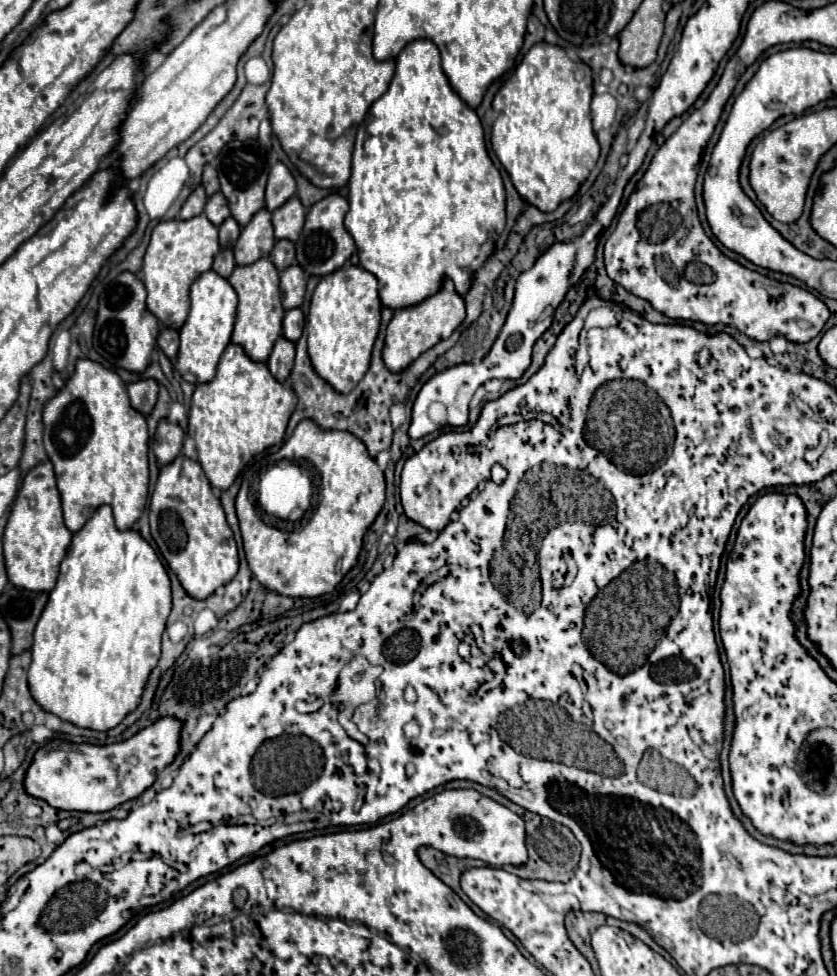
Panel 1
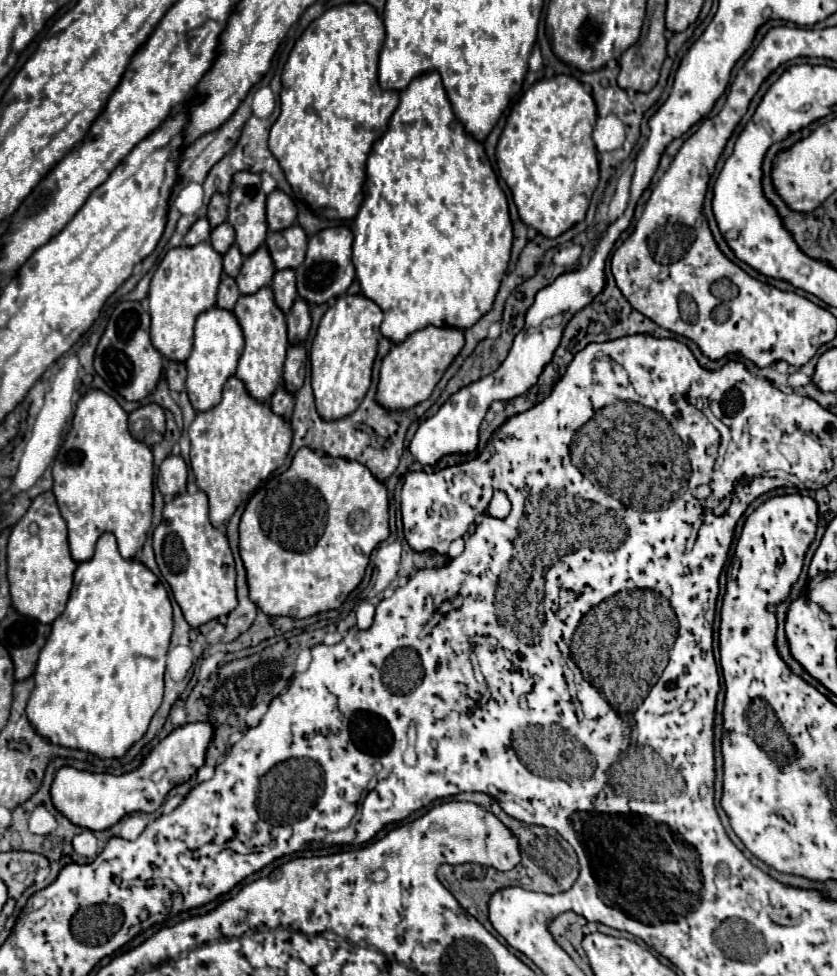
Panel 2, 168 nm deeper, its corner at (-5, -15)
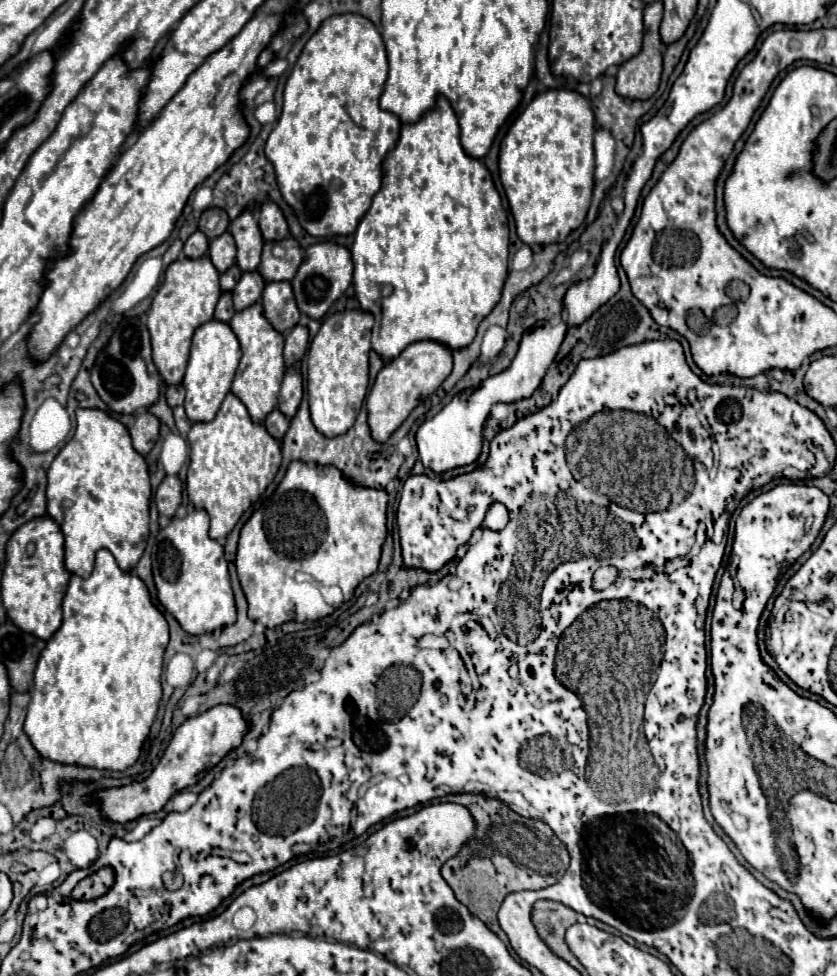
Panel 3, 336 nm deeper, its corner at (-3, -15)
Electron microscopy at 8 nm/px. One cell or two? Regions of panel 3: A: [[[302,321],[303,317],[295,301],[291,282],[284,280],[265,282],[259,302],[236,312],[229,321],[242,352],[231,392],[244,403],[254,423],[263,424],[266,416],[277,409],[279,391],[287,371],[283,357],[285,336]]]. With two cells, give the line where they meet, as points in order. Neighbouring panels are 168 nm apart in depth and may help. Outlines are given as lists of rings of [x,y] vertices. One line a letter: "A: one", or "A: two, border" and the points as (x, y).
A: two, border (259, 301), (263, 317), (277, 332), (284, 336)

